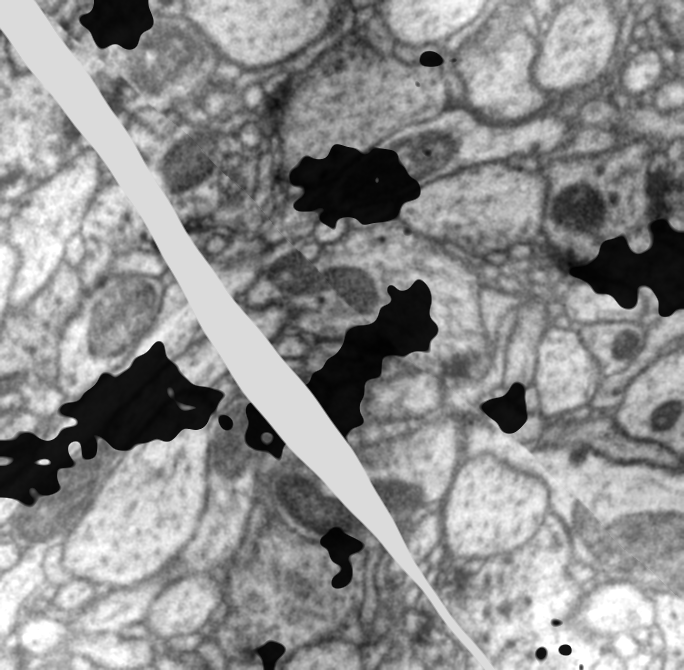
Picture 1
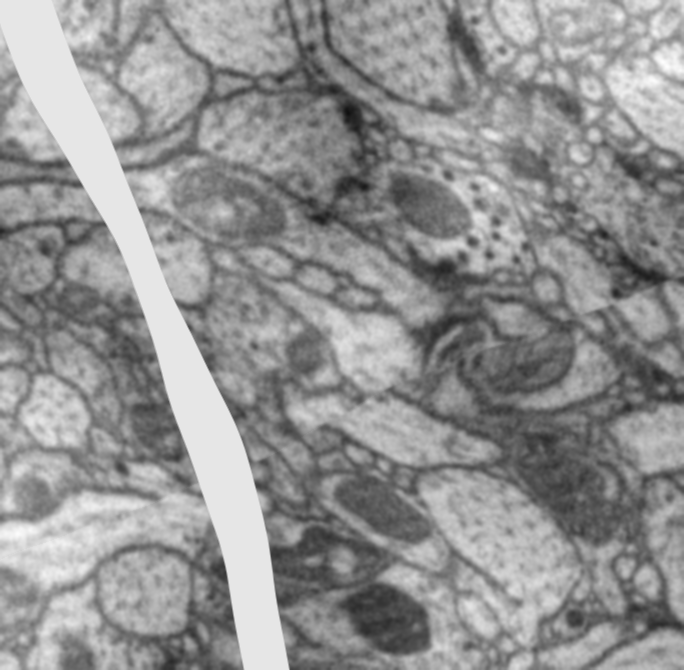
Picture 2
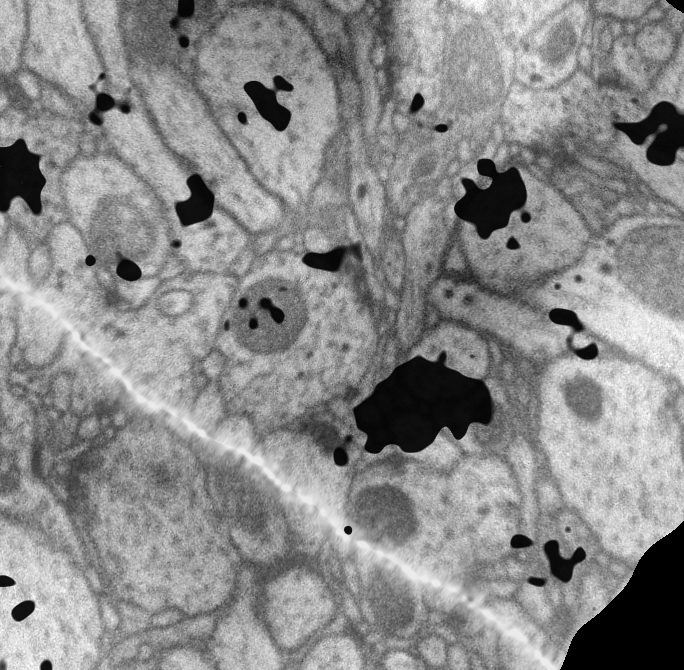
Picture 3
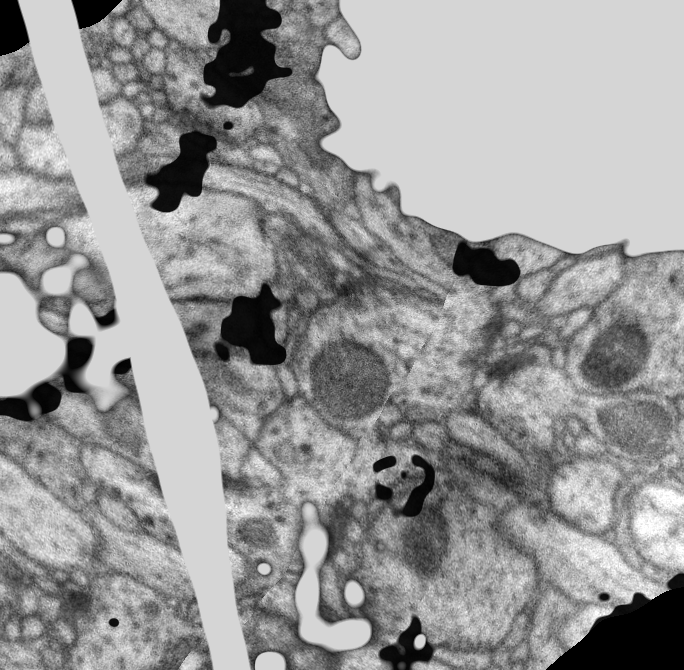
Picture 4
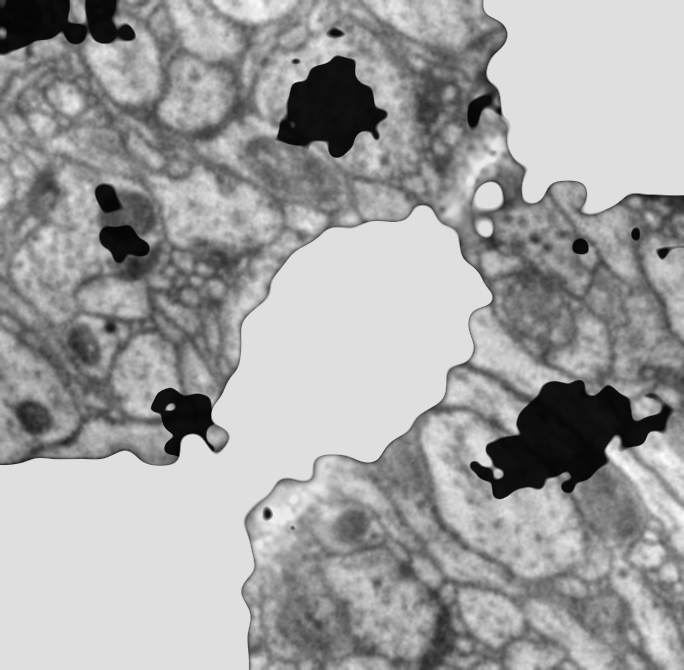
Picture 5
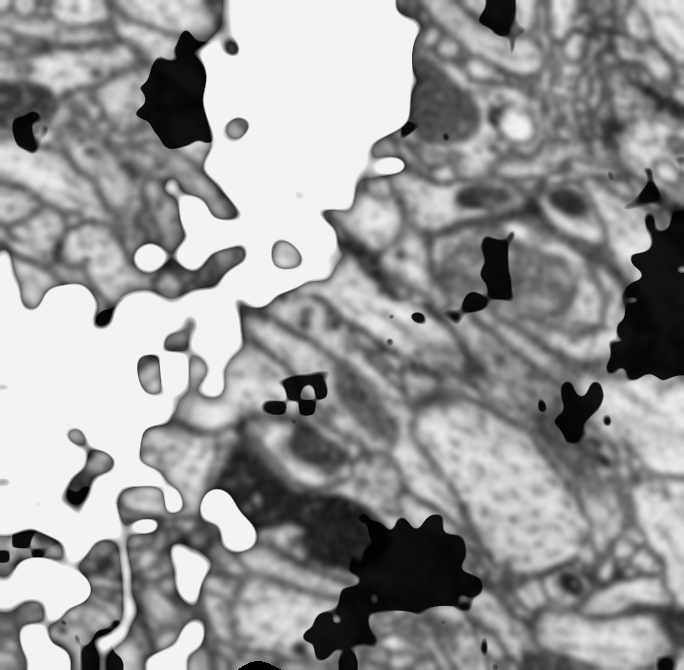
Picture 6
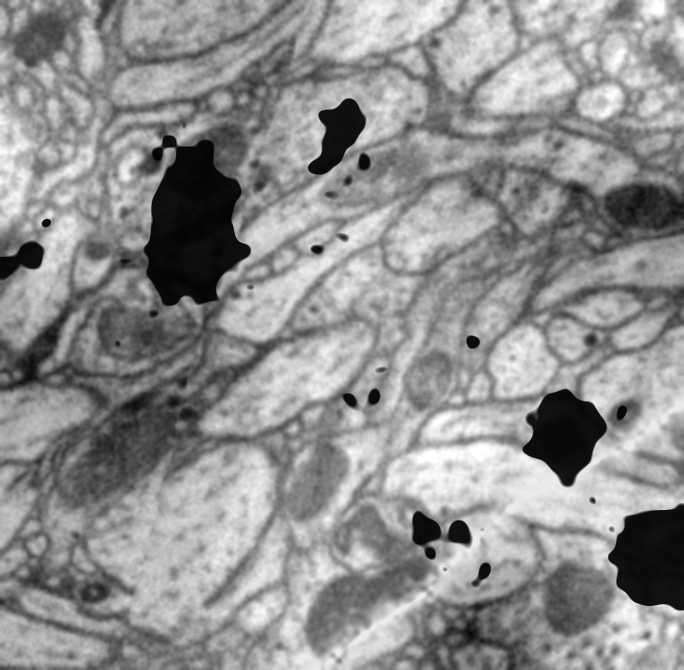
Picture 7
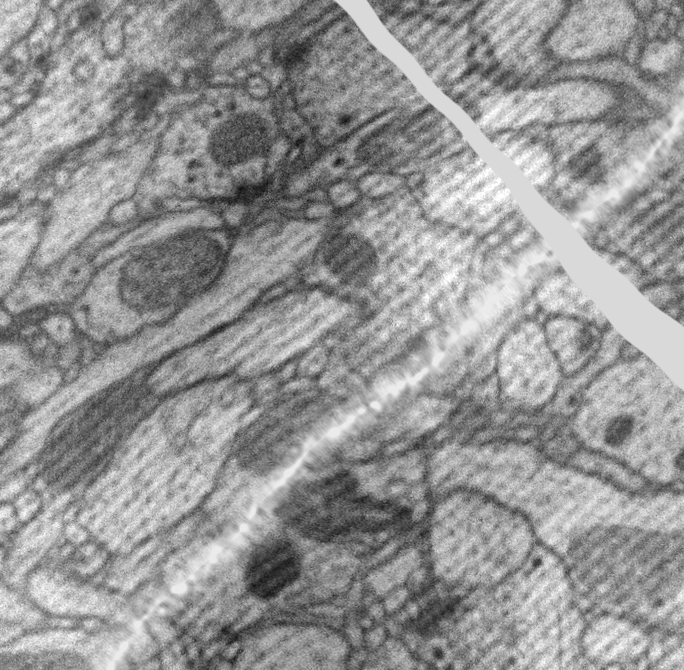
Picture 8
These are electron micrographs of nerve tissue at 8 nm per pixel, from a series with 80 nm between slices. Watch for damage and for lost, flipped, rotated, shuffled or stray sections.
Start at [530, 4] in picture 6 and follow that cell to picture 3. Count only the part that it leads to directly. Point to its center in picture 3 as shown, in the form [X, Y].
[33, 623]

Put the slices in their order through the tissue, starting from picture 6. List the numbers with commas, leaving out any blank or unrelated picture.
6, 7, 2, 8, 1, 5, 3, 4

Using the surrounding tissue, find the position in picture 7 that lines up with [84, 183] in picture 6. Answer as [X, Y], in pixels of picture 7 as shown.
[542, 284]

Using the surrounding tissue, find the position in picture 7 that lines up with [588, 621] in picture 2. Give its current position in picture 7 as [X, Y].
[77, 593]

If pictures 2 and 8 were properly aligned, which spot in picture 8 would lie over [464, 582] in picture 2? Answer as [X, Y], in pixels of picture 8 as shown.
[210, 517]

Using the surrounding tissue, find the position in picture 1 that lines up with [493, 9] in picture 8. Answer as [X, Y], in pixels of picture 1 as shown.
[466, 49]

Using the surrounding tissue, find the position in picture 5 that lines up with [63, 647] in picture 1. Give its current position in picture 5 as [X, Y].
[586, 649]

